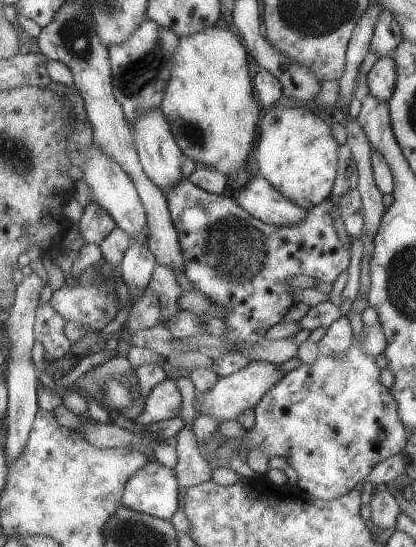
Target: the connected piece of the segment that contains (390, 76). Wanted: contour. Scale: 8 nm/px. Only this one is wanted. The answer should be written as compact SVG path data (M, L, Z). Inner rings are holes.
M390 56L381 57L366 76L369 94L377 97L379 102L389 102L393 96L397 78L394 60Z

